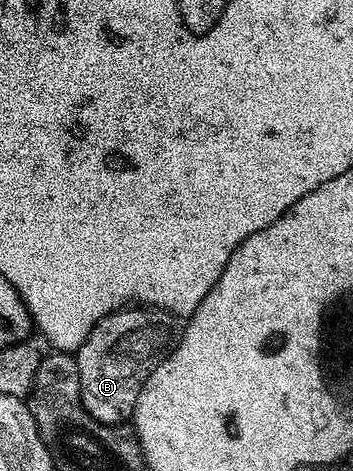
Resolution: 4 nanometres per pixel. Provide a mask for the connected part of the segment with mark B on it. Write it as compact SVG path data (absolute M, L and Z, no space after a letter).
M120 309L107 315L100 323L92 329L87 340L79 346L78 351L74 352L77 361L77 369L79 370L79 392L83 398L83 408L90 413L92 419L98 423L110 423L112 425L122 424L124 421L130 420L135 414L135 406L137 405L137 397L141 393L141 389L145 385L145 381L149 377L149 373L153 373L153 369L157 369L157 365L162 359L171 352L171 348L177 343L177 327L175 331L176 316L168 313L168 311L160 311L158 309L135 309L139 311L127 311L131 309Z

